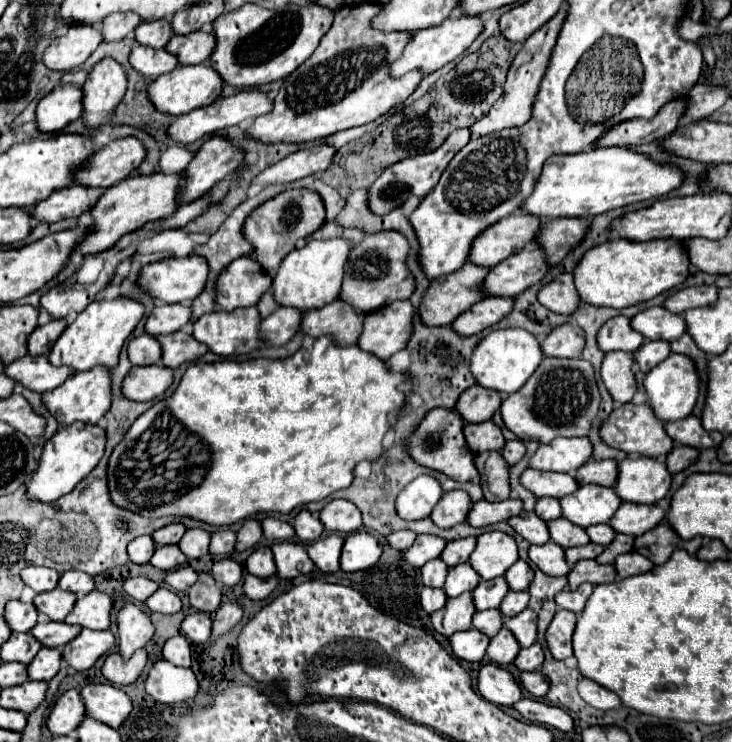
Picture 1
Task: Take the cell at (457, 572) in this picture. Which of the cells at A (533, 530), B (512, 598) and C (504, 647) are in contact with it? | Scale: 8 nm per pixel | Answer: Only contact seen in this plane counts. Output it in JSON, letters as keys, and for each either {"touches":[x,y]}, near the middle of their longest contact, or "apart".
{"A":"apart","B":"apart","C":"apart"}

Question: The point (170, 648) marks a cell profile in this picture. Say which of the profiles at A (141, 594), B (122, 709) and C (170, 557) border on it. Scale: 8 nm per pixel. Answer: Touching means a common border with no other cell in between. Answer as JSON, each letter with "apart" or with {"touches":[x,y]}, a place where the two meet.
{"A":"apart","B":"apart","C":"apart"}

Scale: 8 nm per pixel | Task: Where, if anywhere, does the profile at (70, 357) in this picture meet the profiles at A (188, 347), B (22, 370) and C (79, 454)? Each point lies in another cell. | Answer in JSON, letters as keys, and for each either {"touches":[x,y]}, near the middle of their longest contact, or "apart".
{"A":"apart","B":{"touches":[59,364]},"C":"apart"}

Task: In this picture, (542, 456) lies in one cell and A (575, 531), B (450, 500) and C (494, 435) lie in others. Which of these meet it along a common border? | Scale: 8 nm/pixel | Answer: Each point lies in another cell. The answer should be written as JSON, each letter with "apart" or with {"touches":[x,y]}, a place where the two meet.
{"A":"apart","B":"apart","C":"apart"}

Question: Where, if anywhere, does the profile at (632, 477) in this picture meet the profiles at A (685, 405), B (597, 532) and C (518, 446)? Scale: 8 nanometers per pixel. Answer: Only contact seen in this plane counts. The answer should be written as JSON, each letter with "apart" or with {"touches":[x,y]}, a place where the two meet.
{"A":"apart","B":"apart","C":"apart"}

